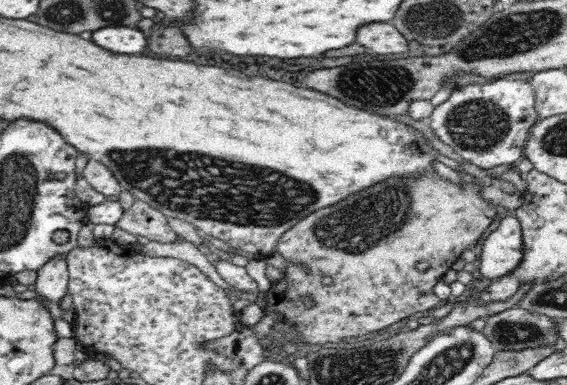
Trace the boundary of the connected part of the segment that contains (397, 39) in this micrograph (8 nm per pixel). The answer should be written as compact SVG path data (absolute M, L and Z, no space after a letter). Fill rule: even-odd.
M379 22L373 26L361 26L357 30L355 42L369 48L369 52L378 54L397 54L408 51L405 38L389 22Z

